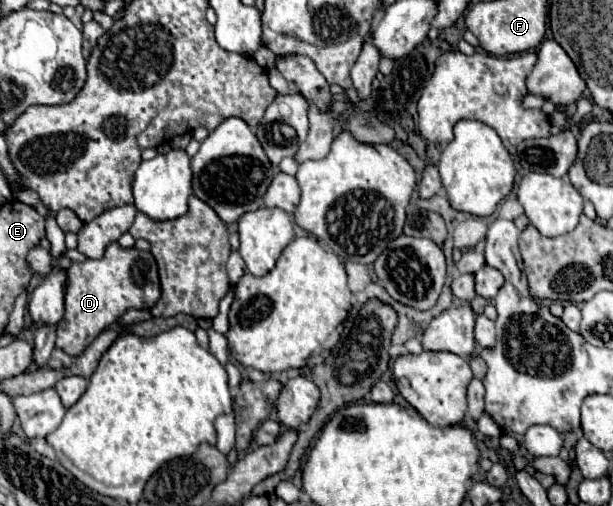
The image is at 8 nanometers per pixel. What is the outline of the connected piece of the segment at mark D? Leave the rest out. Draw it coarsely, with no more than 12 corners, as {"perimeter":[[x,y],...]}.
{"perimeter":[[111,242],[67,268],[57,342],[69,356],[161,296],[151,252]]}

